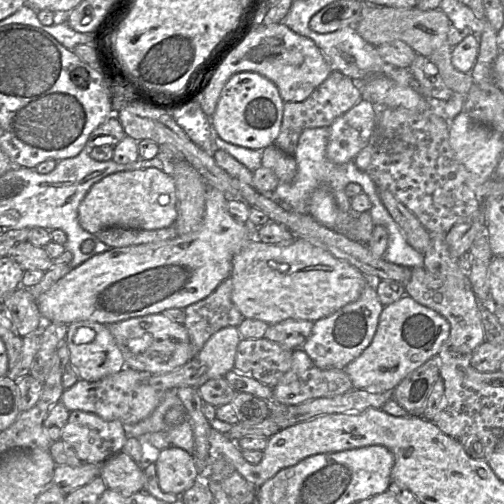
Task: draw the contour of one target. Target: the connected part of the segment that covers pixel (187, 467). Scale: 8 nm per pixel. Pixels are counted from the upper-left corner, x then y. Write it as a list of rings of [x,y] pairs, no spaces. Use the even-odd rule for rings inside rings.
[[[169,446],[151,454],[158,485],[163,492],[180,497],[202,478],[201,469],[195,458],[182,448]]]

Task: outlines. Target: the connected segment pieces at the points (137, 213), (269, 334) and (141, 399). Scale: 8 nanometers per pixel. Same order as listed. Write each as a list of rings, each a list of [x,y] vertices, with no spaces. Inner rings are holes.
[[[157,168],[121,171],[90,188],[79,205],[78,220],[84,230],[94,235],[110,227],[157,230],[175,224],[176,201],[175,182],[165,171]]]
[[[288,319],[269,325],[264,338],[290,350],[300,348],[309,338],[313,328],[310,320]]]
[[[125,367],[118,373],[97,381],[81,378],[70,388],[64,389],[61,402],[69,411],[81,410],[94,413],[105,420],[119,420],[124,425],[147,418],[159,405],[164,390],[158,390],[148,382],[149,373]]]

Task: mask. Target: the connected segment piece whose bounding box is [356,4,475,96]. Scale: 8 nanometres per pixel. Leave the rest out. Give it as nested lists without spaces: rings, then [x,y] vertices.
[[[365,4],[356,30],[368,43],[379,46],[394,40],[408,44],[418,55],[434,63],[445,85],[455,93],[465,96],[475,84],[471,73],[458,71],[452,64],[452,49],[448,43],[451,22],[440,9],[422,11],[417,7],[402,9]]]

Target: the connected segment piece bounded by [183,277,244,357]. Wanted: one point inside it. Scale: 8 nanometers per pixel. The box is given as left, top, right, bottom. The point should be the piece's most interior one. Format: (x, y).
(204, 318)

